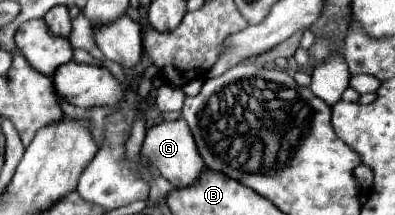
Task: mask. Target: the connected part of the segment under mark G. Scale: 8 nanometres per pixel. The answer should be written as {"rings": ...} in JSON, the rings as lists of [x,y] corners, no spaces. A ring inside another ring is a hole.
{"rings":[[[184,119],[176,121],[162,121],[150,129],[146,129],[146,139],[142,143],[140,155],[148,157],[148,163],[158,169],[158,173],[168,179],[174,187],[186,187],[196,181],[196,177],[204,171],[204,161],[200,161],[200,155],[194,145],[194,137],[188,129],[188,123]]]}

